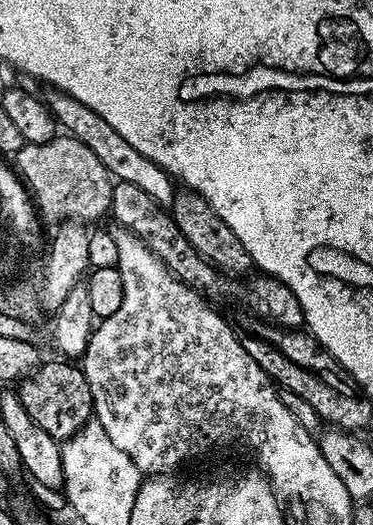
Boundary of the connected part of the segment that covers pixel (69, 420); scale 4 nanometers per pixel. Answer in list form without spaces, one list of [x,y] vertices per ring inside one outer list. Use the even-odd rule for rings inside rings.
[[[64,359],[47,360],[19,382],[17,393],[25,412],[46,433],[59,441],[71,438],[93,418],[94,402],[81,366]]]

